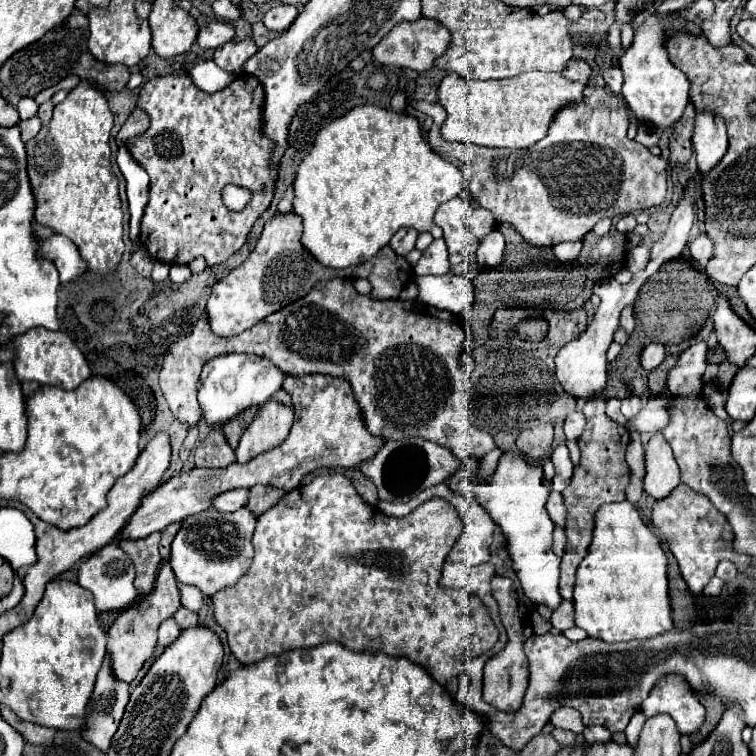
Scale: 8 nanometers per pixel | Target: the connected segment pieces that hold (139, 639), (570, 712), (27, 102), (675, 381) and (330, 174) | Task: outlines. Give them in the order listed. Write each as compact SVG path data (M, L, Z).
M164 563L158 571L156 581L154 581L154 589L146 597L138 599L128 609L124 609L108 631L106 651L108 651L110 665L112 665L116 679L130 683L138 675L138 671L142 669L146 659L150 659L154 649L156 649L160 623L164 619L172 617L178 611L178 607L180 607L180 593L178 593L178 587L176 587L176 577L174 577L172 567L168 563Z
M562 707L562 709L556 709L550 717L550 723L558 729L570 729L574 731L576 735L580 735L584 731L584 723L580 719L580 713L576 709L570 709L570 707Z
M20 99L18 103L18 113L22 119L28 119L28 117L34 117L38 113L38 103L34 99Z
M692 343L666 375L666 387L672 397L702 395L702 375L706 369L706 343Z
M358 105L348 111L348 115L328 123L318 133L310 155L300 163L294 179L294 213L300 215L304 223L304 249L310 251L318 263L344 269L374 257L400 227L412 227L420 233L428 231L436 239L442 237L440 227L432 221L434 213L444 201L456 197L460 187L460 169L428 147L414 117L376 105Z

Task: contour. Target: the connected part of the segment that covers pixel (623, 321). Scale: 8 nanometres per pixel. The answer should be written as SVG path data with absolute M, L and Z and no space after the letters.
M626 307L620 315L620 327L630 335L634 331L634 313L632 313L632 307Z

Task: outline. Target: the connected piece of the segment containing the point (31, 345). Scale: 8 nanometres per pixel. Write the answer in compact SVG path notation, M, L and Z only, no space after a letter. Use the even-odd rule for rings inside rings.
M44 327L30 329L28 333L20 335L14 341L14 351L16 351L16 377L18 381L38 381L40 385L56 385L64 389L74 389L78 387L84 379L90 377L90 367L80 349L72 343L68 335L62 331L48 331Z

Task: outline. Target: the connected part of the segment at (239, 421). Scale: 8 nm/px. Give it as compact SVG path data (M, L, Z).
M250 407L250 409L242 411L240 415L236 415L234 419L230 419L230 421L226 421L226 423L222 425L222 433L226 435L226 441L228 441L228 445L230 445L232 449L238 447L240 433L248 427L248 423L254 419L256 413L258 413L258 407Z

